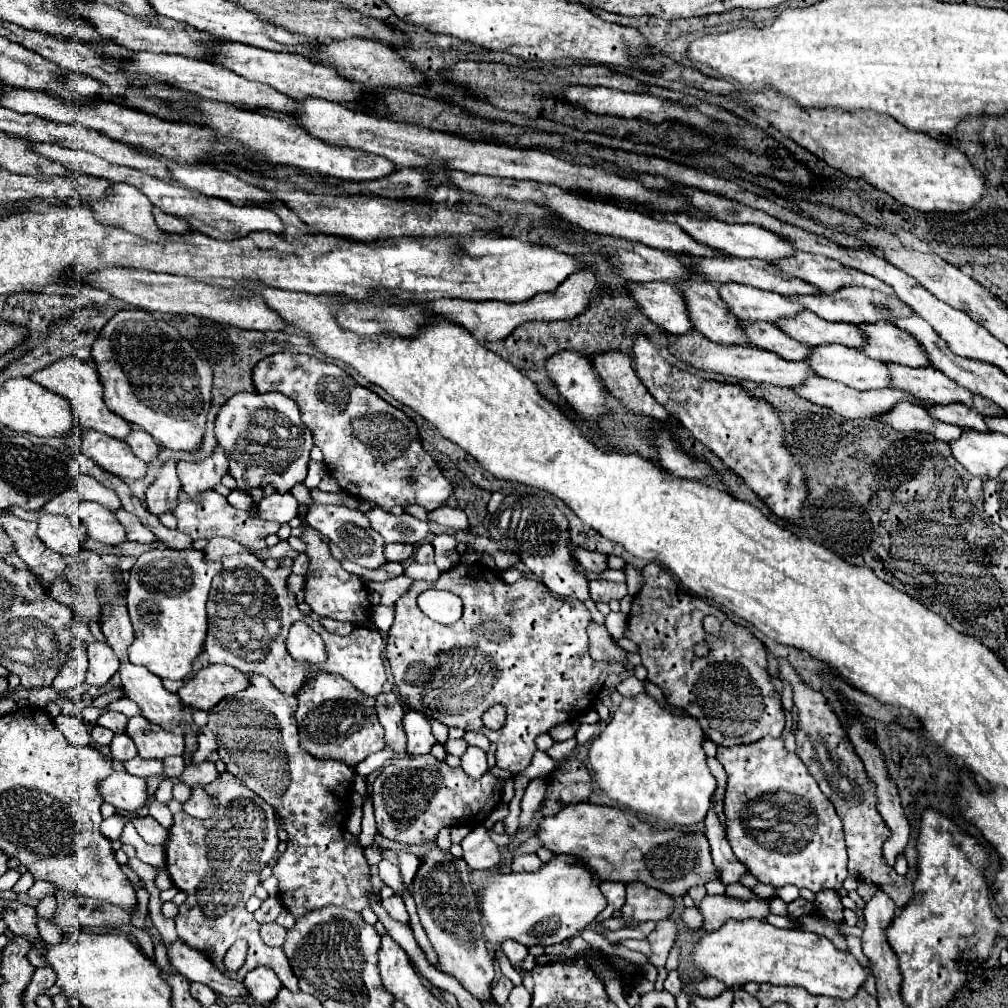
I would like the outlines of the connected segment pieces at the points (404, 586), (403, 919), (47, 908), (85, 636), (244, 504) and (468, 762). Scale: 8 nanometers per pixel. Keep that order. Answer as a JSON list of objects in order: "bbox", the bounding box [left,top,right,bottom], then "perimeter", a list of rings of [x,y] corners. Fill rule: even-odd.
[{"bbox":[368,575,412,605],"perimeter":[[[404,575],[392,579],[392,581],[382,581],[382,583],[368,581],[368,589],[380,593],[380,597],[382,597],[380,603],[382,605],[394,605],[394,601],[398,597],[402,597],[410,589],[410,585],[412,585],[412,579],[410,577],[404,577]]]},{"bbox":[382,895,410,925],"perimeter":[[[394,895],[394,897],[390,897],[390,899],[384,899],[382,905],[384,905],[386,913],[388,913],[392,919],[396,919],[396,921],[408,925],[408,921],[410,921],[410,919],[408,919],[408,911],[406,911],[404,901],[402,901],[400,895]]]},{"bbox":[36,897,56,921],"perimeter":[[[44,897],[42,901],[40,901],[40,905],[36,907],[36,913],[38,913],[38,917],[42,917],[42,919],[46,919],[46,921],[52,921],[54,919],[54,911],[56,911],[56,897]]]},{"bbox":[70,621,96,643],"perimeter":[[[73,621],[70,625],[70,629],[74,637],[81,639],[85,643],[91,643],[96,640],[88,625],[82,623],[82,621]]]},{"bbox":[228,491,256,509],"perimeter":[[[232,491],[228,495],[228,503],[234,507],[234,509],[252,509],[256,505],[256,501],[252,499],[252,495],[244,493],[244,491]]]},{"bbox":[462,747,488,779],"perimeter":[[[468,747],[466,753],[462,755],[462,769],[474,777],[474,779],[480,779],[486,771],[488,771],[488,765],[486,765],[486,753],[478,747]]]}]

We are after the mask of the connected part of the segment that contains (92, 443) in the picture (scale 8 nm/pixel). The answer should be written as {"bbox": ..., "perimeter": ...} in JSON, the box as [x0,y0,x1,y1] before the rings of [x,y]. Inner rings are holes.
{"bbox":[82,431,146,479],"perimeter":[[[82,431],[82,453],[94,459],[102,469],[122,477],[122,479],[142,479],[146,477],[146,465],[140,461],[130,445],[120,439],[112,439],[98,431]]]}

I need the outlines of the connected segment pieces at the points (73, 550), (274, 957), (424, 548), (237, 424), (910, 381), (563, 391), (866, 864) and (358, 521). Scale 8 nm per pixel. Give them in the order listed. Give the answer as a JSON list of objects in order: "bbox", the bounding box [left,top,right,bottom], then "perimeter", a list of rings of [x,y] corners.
[{"bbox":[10,507,88,555],"perimeter":[[[12,507],[10,513],[24,521],[38,523],[38,537],[42,539],[42,543],[60,555],[78,555],[84,549],[88,535],[84,525],[76,517],[72,519],[44,511],[26,511],[20,507]]]},{"bbox":[166,771,298,993],"perimeter":[[[228,771],[220,773],[216,781],[206,785],[206,793],[220,801],[220,809],[204,821],[194,819],[184,811],[176,813],[166,843],[166,869],[174,885],[186,893],[186,901],[178,907],[178,915],[174,917],[178,937],[188,947],[206,953],[220,971],[226,971],[224,955],[230,945],[238,937],[244,937],[250,943],[246,963],[230,977],[244,981],[248,971],[264,965],[278,975],[284,987],[296,993],[298,979],[290,969],[286,953],[262,943],[258,935],[260,923],[256,923],[254,915],[246,911],[246,901],[260,883],[260,869],[278,849],[276,813],[272,805],[268,805]]]},{"bbox":[414,541,434,563],"perimeter":[[[424,541],[422,545],[418,545],[414,561],[418,561],[418,563],[432,563],[434,561],[434,547],[430,541]]]},{"bbox":[214,393,314,493],"perimeter":[[[236,393],[220,409],[214,431],[228,457],[228,471],[236,479],[238,489],[270,485],[276,493],[288,493],[306,479],[314,443],[308,427],[302,425],[298,405],[290,397],[282,393]]]},{"bbox":[886,363,972,405],"perimeter":[[[886,363],[886,365],[892,377],[888,385],[890,389],[902,389],[914,399],[934,401],[940,405],[948,405],[956,401],[972,405],[972,393],[934,367],[910,369],[894,363]]]},{"bbox":[546,351,610,425],"perimeter":[[[564,351],[564,353],[552,355],[546,361],[546,371],[554,379],[560,395],[574,407],[574,411],[578,415],[582,415],[586,421],[590,421],[590,423],[596,425],[596,419],[600,417],[600,413],[604,413],[604,401],[606,401],[606,397],[610,393],[604,387],[604,383],[600,381],[600,377],[596,375],[596,371],[592,369],[590,361],[586,357],[580,357],[580,353]]]},{"bbox":[780,659,914,909],"perimeter":[[[784,659],[780,661],[780,677],[790,681],[794,687],[794,705],[798,707],[796,755],[804,761],[810,775],[818,781],[820,789],[826,793],[826,797],[830,799],[838,817],[844,823],[848,847],[848,873],[858,881],[872,881],[896,903],[896,907],[902,909],[914,897],[914,885],[908,877],[900,877],[892,867],[884,863],[882,845],[892,833],[888,825],[884,825],[884,819],[876,809],[876,785],[872,785],[872,781],[868,779],[862,759],[856,755],[854,745],[850,743],[842,723],[838,721],[826,697],[820,691],[814,691],[812,687],[802,683],[800,675]]]},{"bbox":[306,505,386,569],"perimeter":[[[314,505],[310,509],[310,513],[306,513],[306,523],[312,525],[314,529],[318,529],[324,537],[328,537],[332,543],[336,543],[342,553],[346,555],[348,561],[358,563],[366,569],[378,569],[382,565],[386,565],[386,557],[384,557],[384,539],[380,537],[380,533],[376,533],[368,521],[366,515],[362,515],[356,509],[346,509],[346,507],[334,507],[334,505]]]}]

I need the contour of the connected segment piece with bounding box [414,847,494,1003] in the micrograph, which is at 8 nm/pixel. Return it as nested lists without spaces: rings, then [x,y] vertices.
[[[432,847],[428,855],[420,857],[422,865],[414,879],[414,901],[424,931],[438,955],[440,969],[460,981],[460,985],[472,993],[478,1001],[494,1003],[492,999],[492,979],[494,963],[488,955],[482,925],[478,899],[470,887],[470,873],[464,859],[454,859],[450,853],[442,853],[438,847]]]

